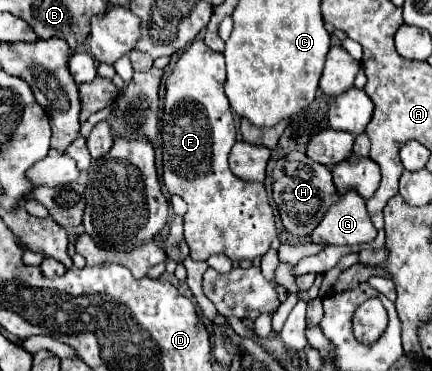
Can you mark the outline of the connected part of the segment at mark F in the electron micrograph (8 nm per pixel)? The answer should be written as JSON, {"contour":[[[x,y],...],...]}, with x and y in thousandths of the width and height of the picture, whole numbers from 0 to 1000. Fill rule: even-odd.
{"contour":[[[468,105],[449,111],[444,121],[435,121],[426,132],[426,143],[412,154],[412,164],[403,170],[389,213],[384,213],[384,283],[380,283],[380,337],[375,337],[375,461],[380,461],[380,499],[394,520],[407,520],[417,526],[431,547],[435,547],[435,569],[426,580],[426,639],[431,639],[431,655],[440,666],[440,682],[444,682],[444,650],[449,650],[449,623],[463,623],[458,628],[458,650],[481,650],[481,639],[505,639],[509,644],[509,628],[537,628],[537,655],[542,666],[606,666],[606,682],[597,687],[611,687],[620,671],[625,671],[625,655],[630,644],[644,633],[639,623],[639,606],[634,606],[634,580],[630,580],[630,558],[620,547],[620,526],[616,526],[616,509],[611,509],[611,493],[569,493],[565,482],[546,477],[532,456],[528,456],[528,412],[532,412],[532,396],[546,385],[546,342],[542,342],[542,315],[537,315],[537,294],[532,294],[532,278],[528,278],[528,261],[519,256],[519,224],[523,224],[523,186],[519,186],[519,148],[514,143],[500,143],[491,137]]]}

